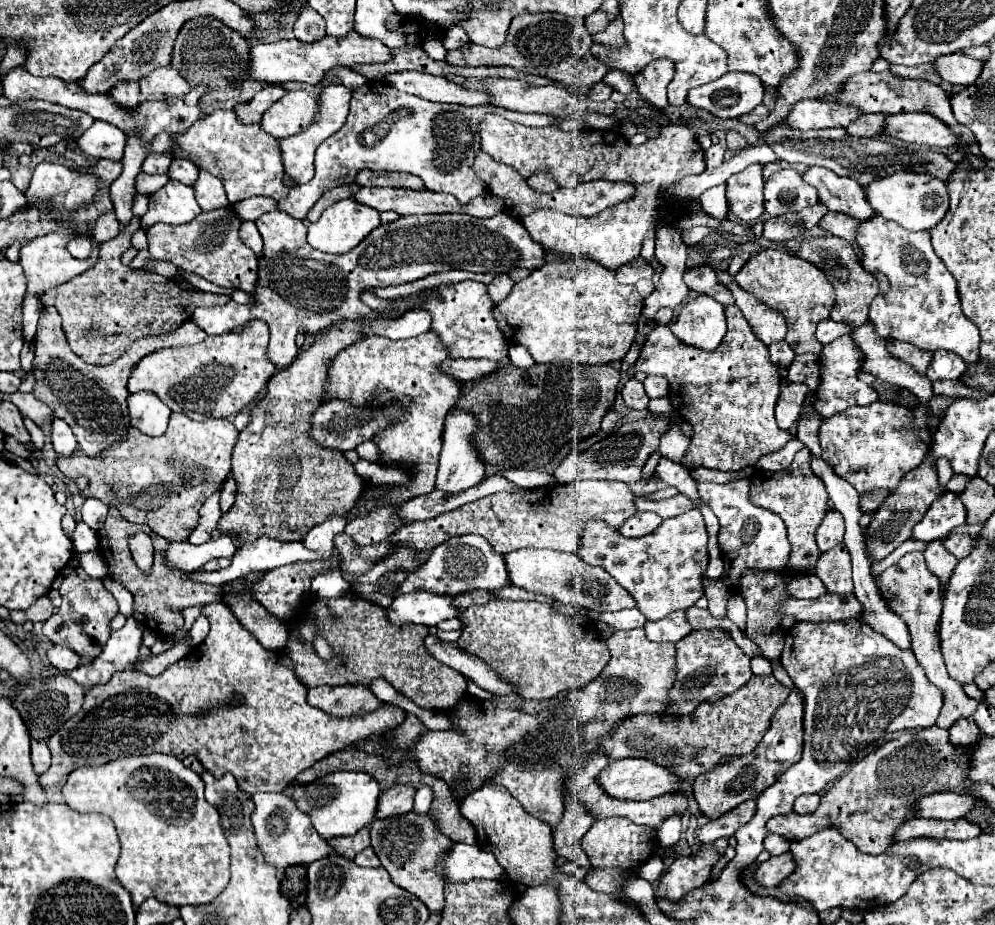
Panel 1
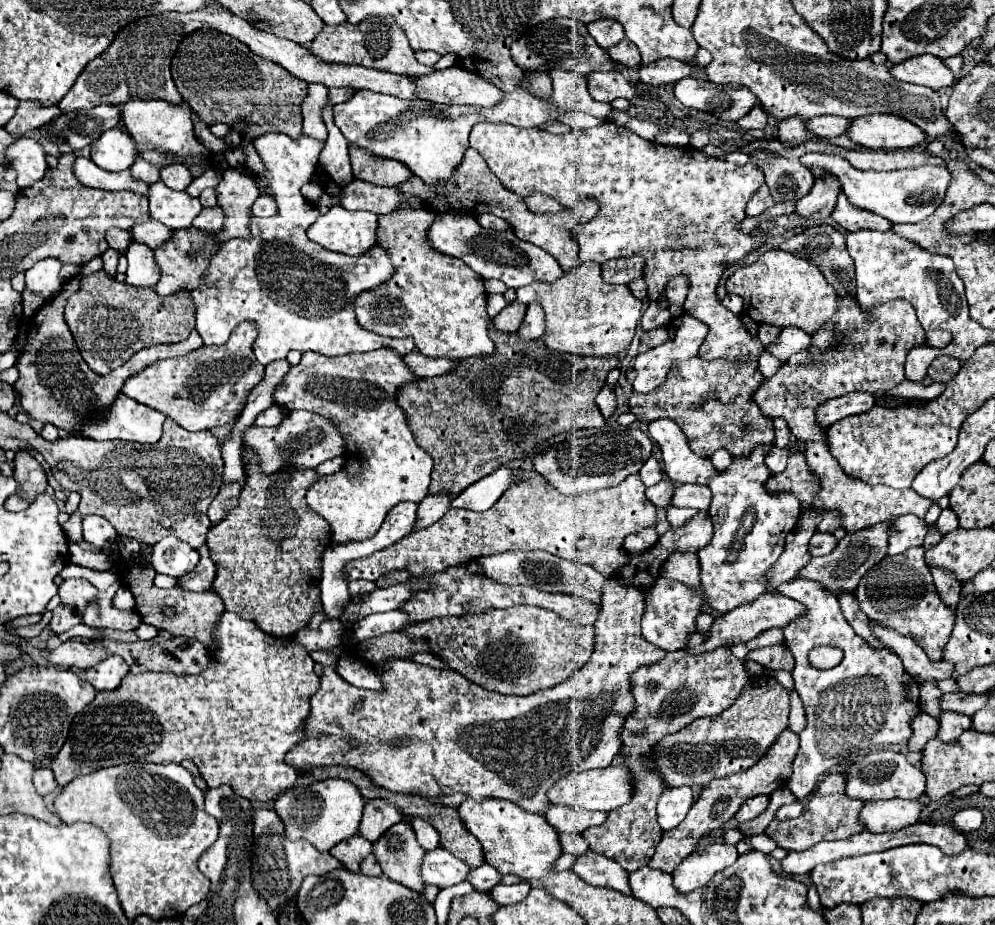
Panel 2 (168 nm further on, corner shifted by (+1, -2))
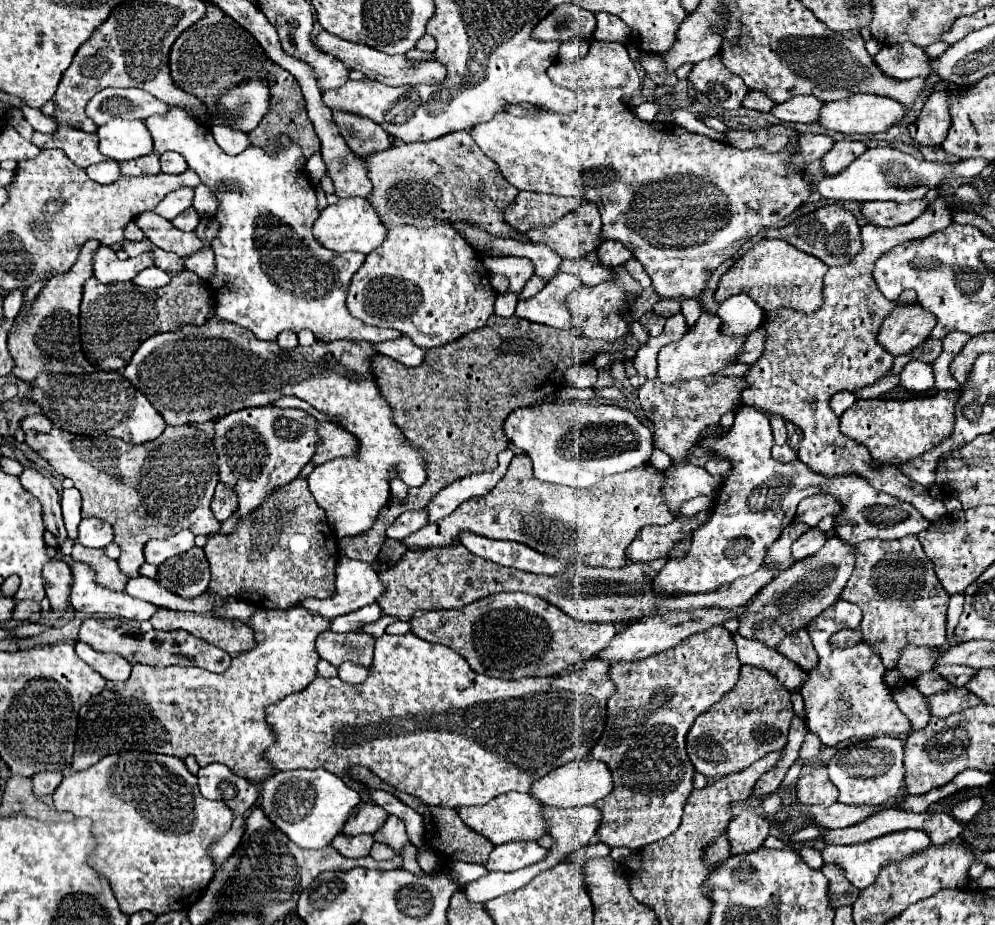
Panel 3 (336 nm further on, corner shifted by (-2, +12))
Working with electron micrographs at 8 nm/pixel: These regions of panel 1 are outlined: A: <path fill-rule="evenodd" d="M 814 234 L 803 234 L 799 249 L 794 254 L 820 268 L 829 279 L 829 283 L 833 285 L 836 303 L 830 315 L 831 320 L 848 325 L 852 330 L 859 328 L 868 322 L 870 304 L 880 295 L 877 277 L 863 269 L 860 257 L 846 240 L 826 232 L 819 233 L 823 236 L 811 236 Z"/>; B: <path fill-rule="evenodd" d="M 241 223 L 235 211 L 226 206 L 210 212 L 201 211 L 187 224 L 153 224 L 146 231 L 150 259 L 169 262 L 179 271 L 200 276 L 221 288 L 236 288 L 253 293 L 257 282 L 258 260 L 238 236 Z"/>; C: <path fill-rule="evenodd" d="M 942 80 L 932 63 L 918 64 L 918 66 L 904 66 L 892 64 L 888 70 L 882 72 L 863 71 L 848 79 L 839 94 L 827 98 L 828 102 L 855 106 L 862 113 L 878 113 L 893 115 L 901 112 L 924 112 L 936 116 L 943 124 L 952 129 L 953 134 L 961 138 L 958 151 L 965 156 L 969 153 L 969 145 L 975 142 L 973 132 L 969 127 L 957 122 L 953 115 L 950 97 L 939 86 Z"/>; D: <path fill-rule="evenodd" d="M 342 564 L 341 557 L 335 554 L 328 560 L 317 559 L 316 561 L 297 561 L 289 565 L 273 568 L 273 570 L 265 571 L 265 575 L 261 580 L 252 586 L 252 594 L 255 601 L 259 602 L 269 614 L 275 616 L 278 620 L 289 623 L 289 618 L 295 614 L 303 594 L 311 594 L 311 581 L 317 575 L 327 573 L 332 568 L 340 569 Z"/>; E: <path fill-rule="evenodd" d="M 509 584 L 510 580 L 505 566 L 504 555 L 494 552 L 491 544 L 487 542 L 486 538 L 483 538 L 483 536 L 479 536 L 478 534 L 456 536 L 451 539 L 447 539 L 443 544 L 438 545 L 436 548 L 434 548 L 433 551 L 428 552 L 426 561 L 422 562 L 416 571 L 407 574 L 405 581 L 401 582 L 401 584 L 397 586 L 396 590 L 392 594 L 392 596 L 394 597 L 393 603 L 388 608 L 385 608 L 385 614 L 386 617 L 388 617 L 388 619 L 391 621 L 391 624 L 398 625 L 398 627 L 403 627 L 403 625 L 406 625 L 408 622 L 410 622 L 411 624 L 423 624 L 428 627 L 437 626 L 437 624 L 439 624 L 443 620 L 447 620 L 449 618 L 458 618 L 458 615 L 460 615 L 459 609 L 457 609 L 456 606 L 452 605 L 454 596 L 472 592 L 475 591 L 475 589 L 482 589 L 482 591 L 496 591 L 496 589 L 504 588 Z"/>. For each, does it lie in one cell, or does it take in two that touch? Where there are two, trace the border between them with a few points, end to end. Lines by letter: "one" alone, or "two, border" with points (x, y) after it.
A: one
B: one
C: two, border (888, 70), (894, 75), (905, 78), (923, 78), (938, 85)
D: one
E: two, border (394, 597), (418, 590), (447, 594), (452, 597)

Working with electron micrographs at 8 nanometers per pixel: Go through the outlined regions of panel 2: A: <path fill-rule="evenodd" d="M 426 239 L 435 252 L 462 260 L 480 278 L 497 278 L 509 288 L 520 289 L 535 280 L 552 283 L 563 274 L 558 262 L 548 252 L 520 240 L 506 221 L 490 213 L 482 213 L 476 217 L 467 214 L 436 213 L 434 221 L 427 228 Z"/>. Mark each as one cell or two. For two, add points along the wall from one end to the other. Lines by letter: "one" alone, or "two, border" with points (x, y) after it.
A: two, border (475, 217), (481, 225), (487, 228), (502, 229), (508, 227)

